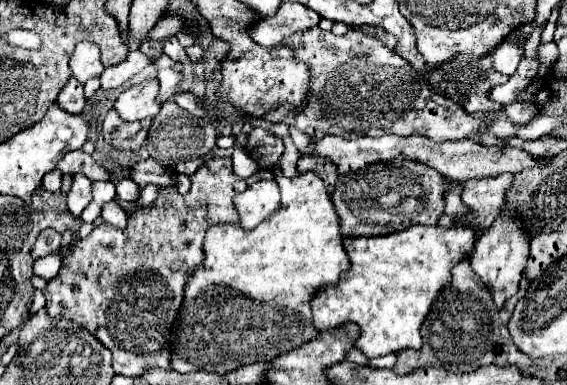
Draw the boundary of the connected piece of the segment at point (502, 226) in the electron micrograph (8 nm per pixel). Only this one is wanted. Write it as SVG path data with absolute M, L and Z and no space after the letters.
M504 208L496 218L496 222L492 222L492 226L484 234L480 234L470 254L472 270L484 282L486 290L492 294L492 300L498 310L502 310L504 302L518 292L518 282L522 278L524 266L528 260L528 238L524 238L524 234L516 230L516 222L512 222L512 218L504 218L502 214L504 214Z

